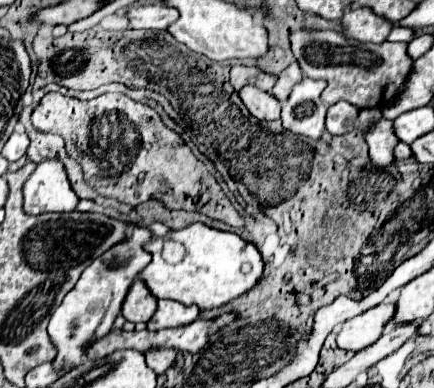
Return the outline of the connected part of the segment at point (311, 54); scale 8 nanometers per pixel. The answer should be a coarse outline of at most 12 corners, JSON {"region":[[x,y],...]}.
{"region":[[296,31],[304,75],[322,99],[392,105],[414,65],[408,43]]}

